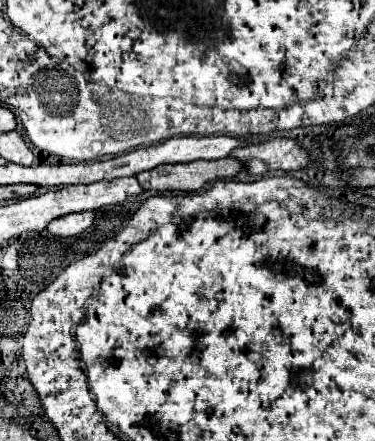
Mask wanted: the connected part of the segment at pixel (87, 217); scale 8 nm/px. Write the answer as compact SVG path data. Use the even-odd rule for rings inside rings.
M92 211L68 213L68 215L62 215L62 217L54 219L46 229L56 237L72 237L72 235L78 235L84 229L88 229L92 225L92 221L94 221Z

